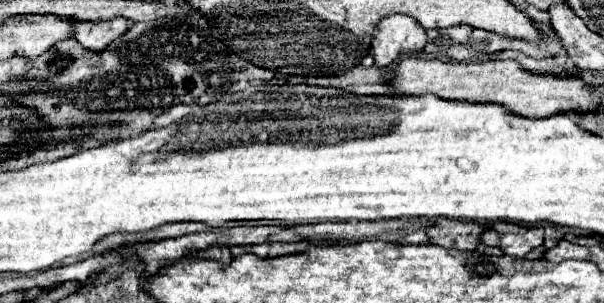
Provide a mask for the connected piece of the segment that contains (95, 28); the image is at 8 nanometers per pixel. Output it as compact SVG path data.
M121 16L109 20L97 20L97 22L89 22L89 20L71 20L71 22L75 28L77 42L81 42L87 50L93 52L103 50L109 42L125 34L125 30L131 26L131 22Z

